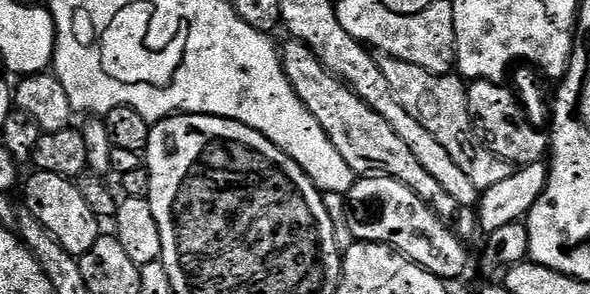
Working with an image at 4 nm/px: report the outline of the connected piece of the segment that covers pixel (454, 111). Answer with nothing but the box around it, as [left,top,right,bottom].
[378,55,515,191]

